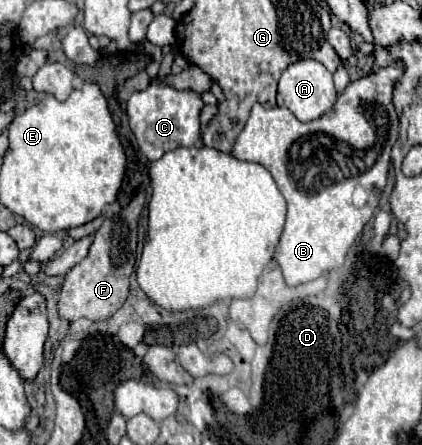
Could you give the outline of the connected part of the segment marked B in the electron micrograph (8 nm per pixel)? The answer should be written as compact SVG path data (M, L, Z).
M398 61L350 83L338 95L334 107L310 123L298 121L286 107L264 109L260 103L252 107L252 115L238 135L232 155L240 161L268 165L268 171L288 203L286 225L274 253L274 259L282 267L286 285L302 285L342 267L348 249L358 241L364 225L374 217L382 189L386 187L390 151L398 139L398 115L392 105L392 91L394 81L398 81L400 75L402 63Z

